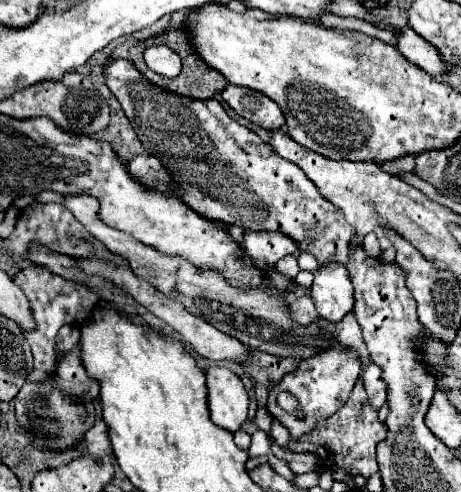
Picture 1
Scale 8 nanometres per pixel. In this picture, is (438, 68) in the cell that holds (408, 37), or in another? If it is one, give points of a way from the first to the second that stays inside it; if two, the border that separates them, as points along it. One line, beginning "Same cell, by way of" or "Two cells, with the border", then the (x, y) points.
Same cell, by way of (421, 52)

